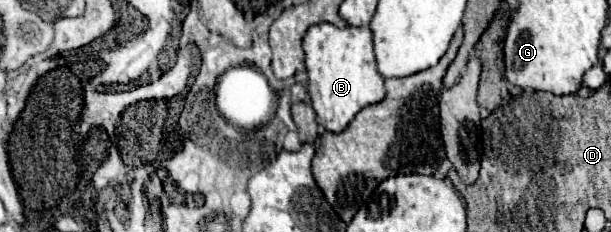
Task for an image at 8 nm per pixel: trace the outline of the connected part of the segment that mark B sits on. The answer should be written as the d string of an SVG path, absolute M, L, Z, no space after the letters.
M318 23L308 29L302 41L308 69L308 93L318 123L332 133L340 133L368 105L380 103L386 97L384 79L376 69L372 31L370 27L336 27L332 23Z

